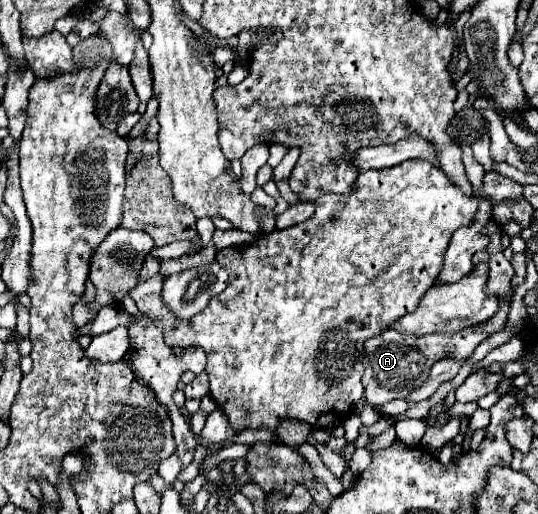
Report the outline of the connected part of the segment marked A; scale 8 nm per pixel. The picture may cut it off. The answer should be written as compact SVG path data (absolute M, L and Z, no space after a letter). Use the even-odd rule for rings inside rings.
M510 299L499 301L499 311L479 328L468 327L457 333L432 333L432 335L404 335L400 331L384 331L382 335L376 335L364 343L366 355L364 355L364 377L362 385L366 389L366 401L372 405L382 405L392 399L406 399L408 391L412 387L420 387L424 379L428 377L432 365L438 359L452 358L457 361L470 357L476 347L489 335L498 332L506 326L508 319Z

